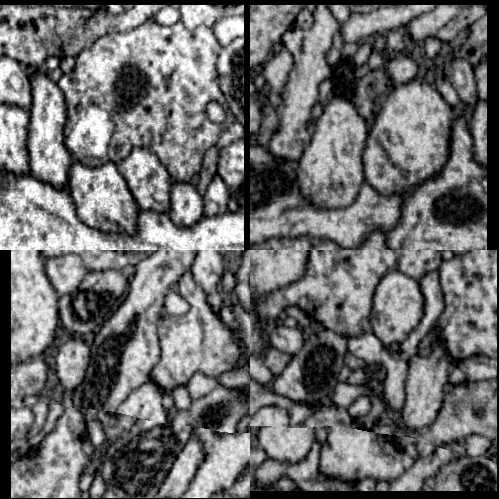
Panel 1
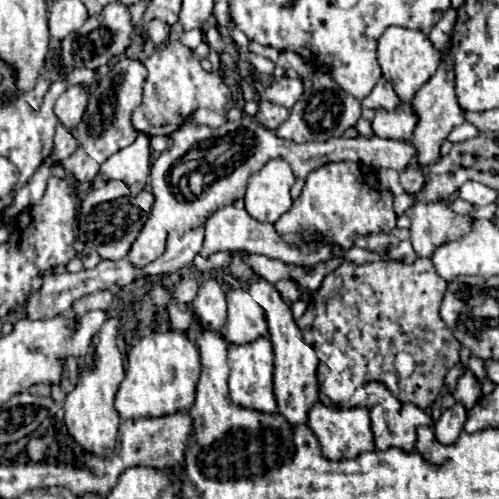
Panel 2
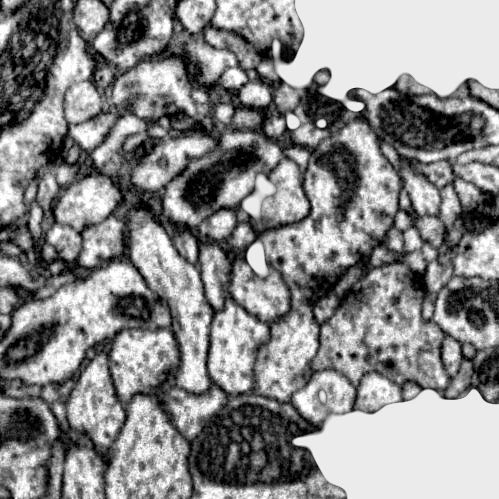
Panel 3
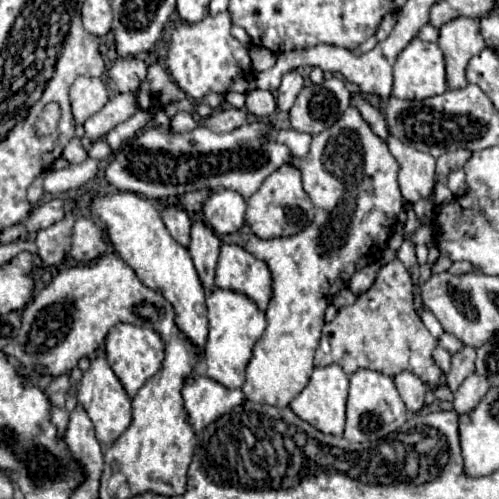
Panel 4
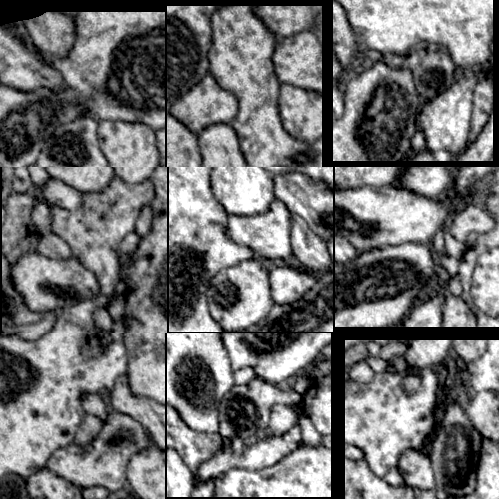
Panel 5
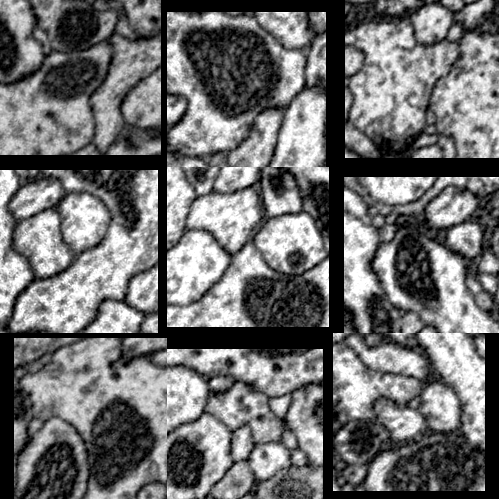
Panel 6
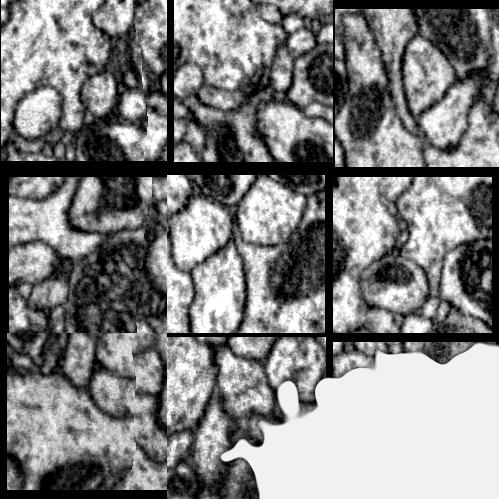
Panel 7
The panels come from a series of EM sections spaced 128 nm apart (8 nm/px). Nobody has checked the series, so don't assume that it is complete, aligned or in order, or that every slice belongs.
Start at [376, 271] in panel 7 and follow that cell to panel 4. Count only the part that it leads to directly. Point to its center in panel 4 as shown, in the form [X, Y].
[475, 308]

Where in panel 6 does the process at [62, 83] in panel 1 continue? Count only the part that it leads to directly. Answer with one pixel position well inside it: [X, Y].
[239, 406]

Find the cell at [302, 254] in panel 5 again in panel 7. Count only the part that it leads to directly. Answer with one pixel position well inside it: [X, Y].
[175, 189]

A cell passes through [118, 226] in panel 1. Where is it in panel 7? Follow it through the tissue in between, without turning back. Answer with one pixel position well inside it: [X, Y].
[295, 368]

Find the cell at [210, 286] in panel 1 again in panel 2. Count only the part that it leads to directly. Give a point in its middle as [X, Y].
[197, 8]

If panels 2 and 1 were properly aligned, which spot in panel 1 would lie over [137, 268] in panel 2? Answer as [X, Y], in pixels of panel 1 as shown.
[379, 18]

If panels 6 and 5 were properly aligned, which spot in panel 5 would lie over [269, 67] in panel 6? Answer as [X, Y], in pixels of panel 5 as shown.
[153, 89]

